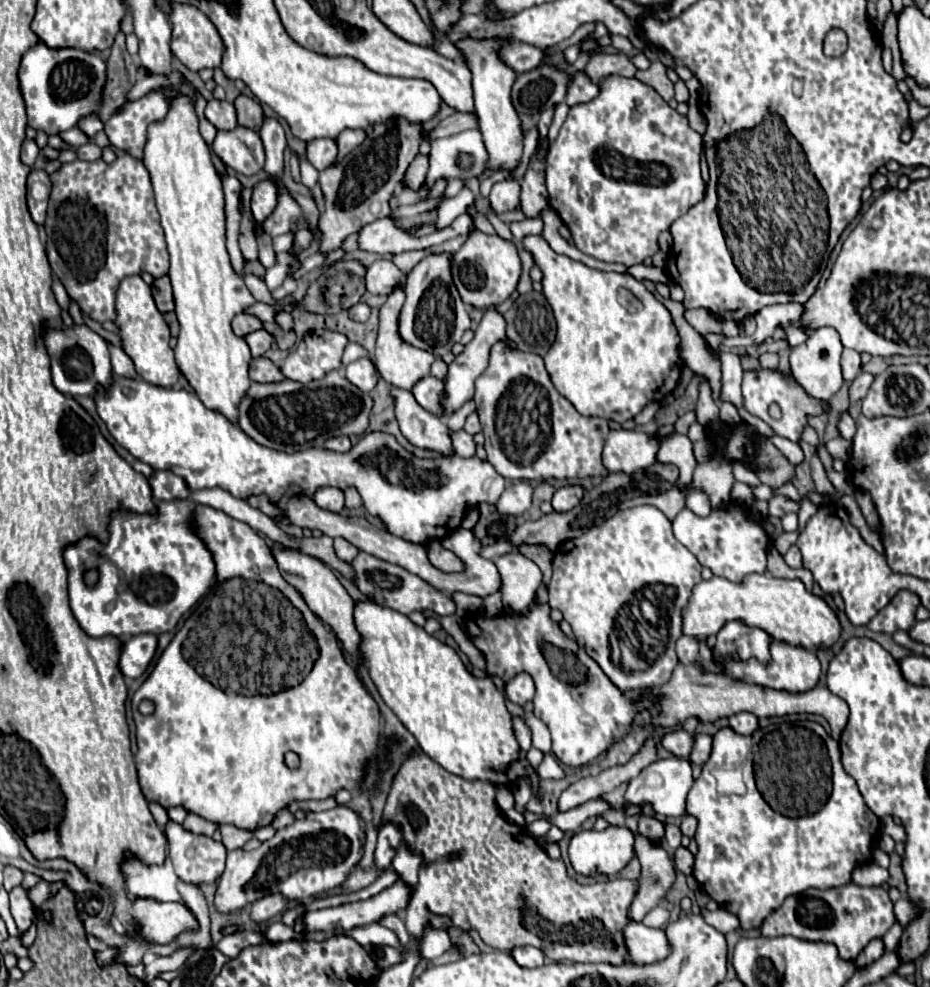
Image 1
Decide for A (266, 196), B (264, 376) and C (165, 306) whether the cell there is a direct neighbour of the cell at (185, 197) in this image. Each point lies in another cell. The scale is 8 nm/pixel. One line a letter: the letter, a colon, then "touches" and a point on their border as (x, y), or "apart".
A: apart
B: touches (249, 369)
C: touches (172, 292)

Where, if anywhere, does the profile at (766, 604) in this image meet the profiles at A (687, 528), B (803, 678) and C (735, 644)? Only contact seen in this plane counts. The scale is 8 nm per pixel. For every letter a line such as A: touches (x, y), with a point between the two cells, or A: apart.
A: touches (742, 580)
B: touches (794, 644)
C: touches (746, 625)

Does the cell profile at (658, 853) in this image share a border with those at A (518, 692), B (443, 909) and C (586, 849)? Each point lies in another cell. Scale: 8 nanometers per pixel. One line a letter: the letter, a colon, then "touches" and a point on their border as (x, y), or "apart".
A: apart
B: touches (632, 900)
C: touches (633, 844)

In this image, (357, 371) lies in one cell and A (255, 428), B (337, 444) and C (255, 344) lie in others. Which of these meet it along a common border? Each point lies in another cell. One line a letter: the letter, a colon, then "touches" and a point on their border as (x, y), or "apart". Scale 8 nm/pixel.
A: touches (354, 384)
B: apart
C: apart

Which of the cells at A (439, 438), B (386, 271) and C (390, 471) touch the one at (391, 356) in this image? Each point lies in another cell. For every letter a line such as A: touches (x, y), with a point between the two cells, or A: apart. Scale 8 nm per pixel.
A: touches (400, 388)
B: touches (393, 288)
C: apart

